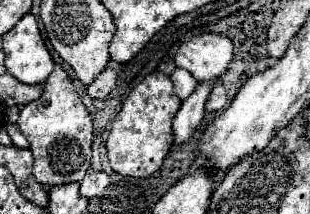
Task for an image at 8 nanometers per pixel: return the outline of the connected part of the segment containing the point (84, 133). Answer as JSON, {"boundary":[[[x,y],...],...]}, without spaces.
{"boundary":[[[55,66],[55,70],[49,74],[41,98],[21,108],[17,126],[31,144],[31,152],[35,158],[33,176],[39,184],[59,186],[83,180],[85,172],[91,166],[93,126],[87,108],[83,106],[71,78],[61,66]]]}

